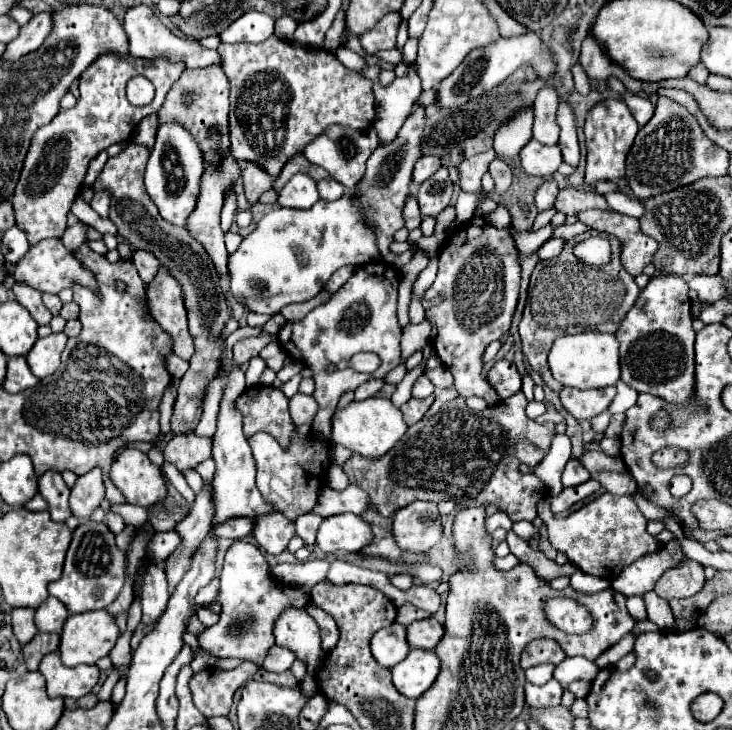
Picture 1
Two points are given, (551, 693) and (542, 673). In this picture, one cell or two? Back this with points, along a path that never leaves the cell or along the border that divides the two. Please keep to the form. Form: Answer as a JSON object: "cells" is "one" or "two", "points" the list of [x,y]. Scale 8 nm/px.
{"cells":"two","points":[[526,680],[529,680],[531,683],[534,683],[535,685],[540,685],[548,683],[552,678],[554,678]]}

